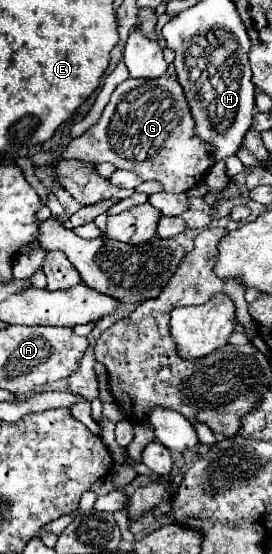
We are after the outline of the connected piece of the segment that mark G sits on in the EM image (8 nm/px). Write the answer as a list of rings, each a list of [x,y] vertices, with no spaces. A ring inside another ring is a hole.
[[[169,73],[163,75],[163,77],[157,77],[157,79],[127,79],[127,81],[123,81],[121,85],[117,85],[117,89],[113,91],[113,95],[111,95],[111,99],[109,99],[109,103],[107,103],[107,107],[105,107],[101,119],[99,119],[91,129],[87,129],[81,137],[73,139],[73,141],[63,149],[61,159],[77,159],[77,161],[83,161],[83,163],[95,163],[95,165],[107,161],[107,163],[115,165],[117,169],[127,169],[127,171],[137,173],[143,181],[159,181],[159,183],[165,187],[165,191],[169,191],[169,193],[185,193],[185,191],[189,191],[191,187],[195,187],[197,183],[201,183],[201,181],[205,179],[207,171],[209,171],[209,169],[213,167],[213,163],[215,163],[209,145],[205,145],[205,143],[195,135],[195,131],[193,131],[193,119],[191,119],[191,113],[189,113],[185,95],[181,97],[181,85],[175,81],[175,75],[169,75]]]

